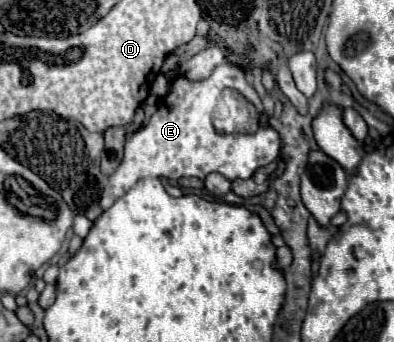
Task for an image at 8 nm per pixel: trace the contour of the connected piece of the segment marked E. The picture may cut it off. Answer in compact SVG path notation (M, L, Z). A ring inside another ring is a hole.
M227 62L215 68L213 74L203 82L189 82L185 76L171 80L169 94L159 100L159 108L151 116L151 120L131 138L127 138L125 158L121 166L115 170L115 174L109 178L107 188L103 190L101 208L103 210L111 208L113 202L119 200L123 194L127 194L127 190L131 190L131 186L141 178L179 180L183 176L205 178L211 172L219 172L233 182L237 178L251 178L257 168L263 168L278 158L281 138L271 126L269 128L259 126L255 134L215 132L213 114L225 88L239 90L249 102L257 106L259 112L263 112L263 104L257 92L247 82L245 74L237 66L231 66Z

